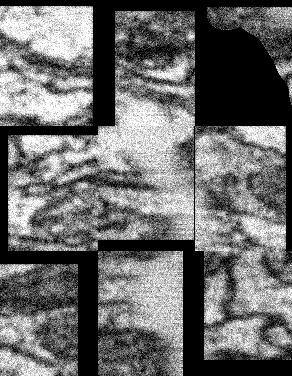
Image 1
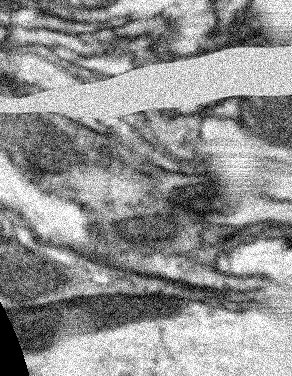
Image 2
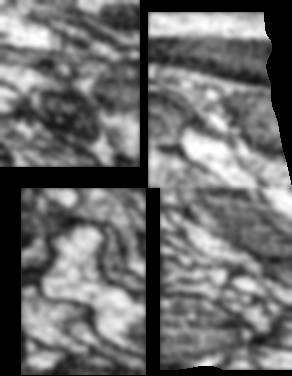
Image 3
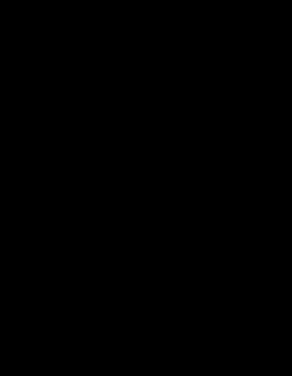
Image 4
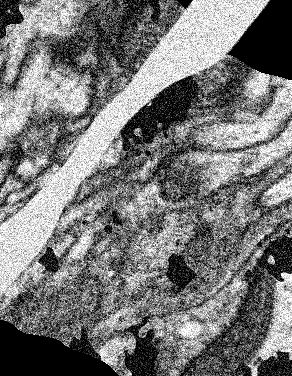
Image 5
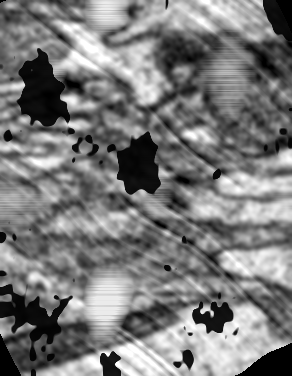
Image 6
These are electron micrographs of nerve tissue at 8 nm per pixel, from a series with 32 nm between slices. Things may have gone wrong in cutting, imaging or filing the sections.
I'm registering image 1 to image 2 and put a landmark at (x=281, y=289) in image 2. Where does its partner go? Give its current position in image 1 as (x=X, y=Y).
(x=40, y=79)

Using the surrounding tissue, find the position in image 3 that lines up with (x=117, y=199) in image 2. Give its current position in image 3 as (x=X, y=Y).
(x=153, y=158)

